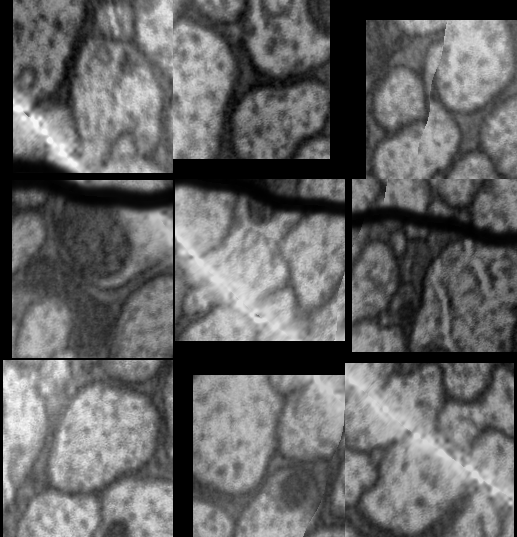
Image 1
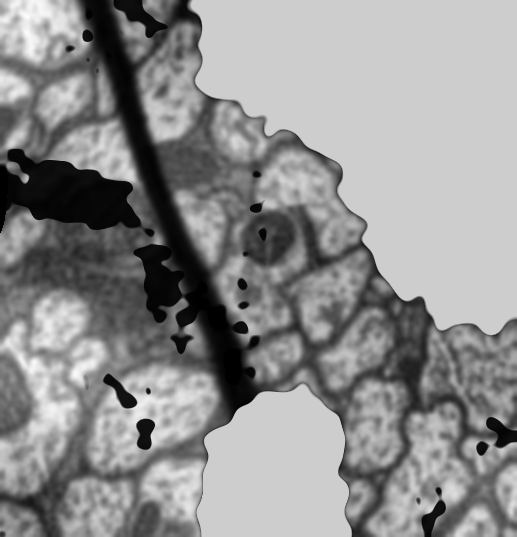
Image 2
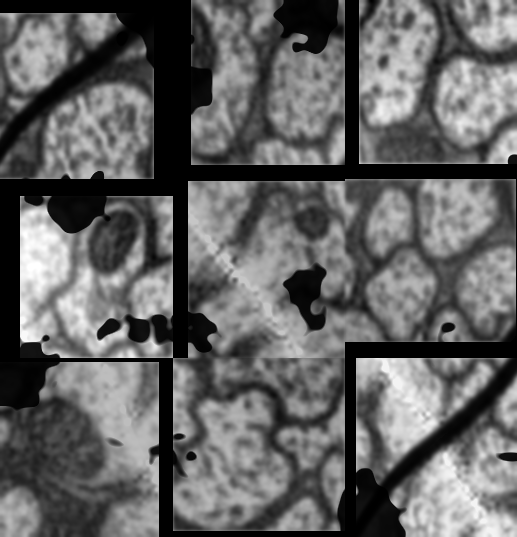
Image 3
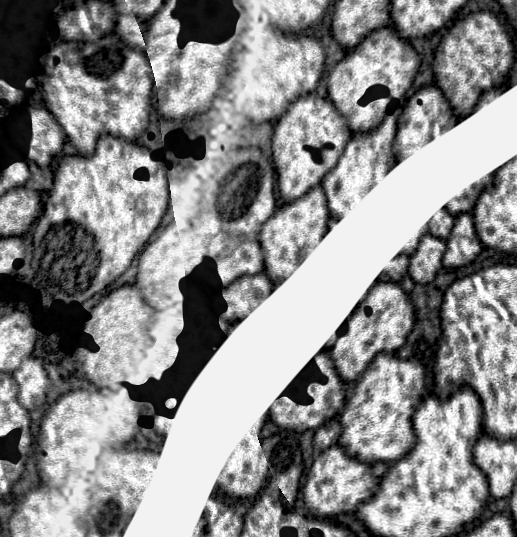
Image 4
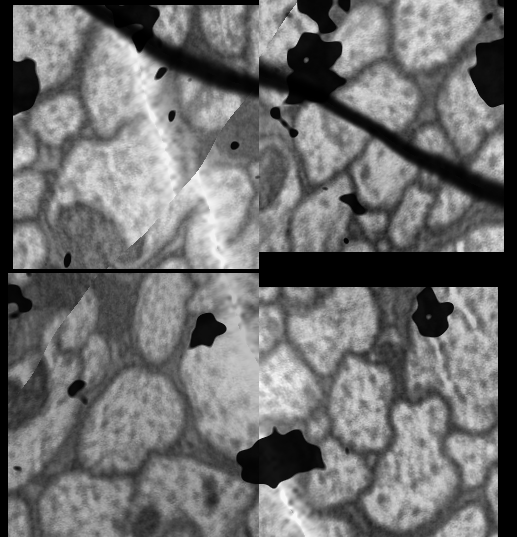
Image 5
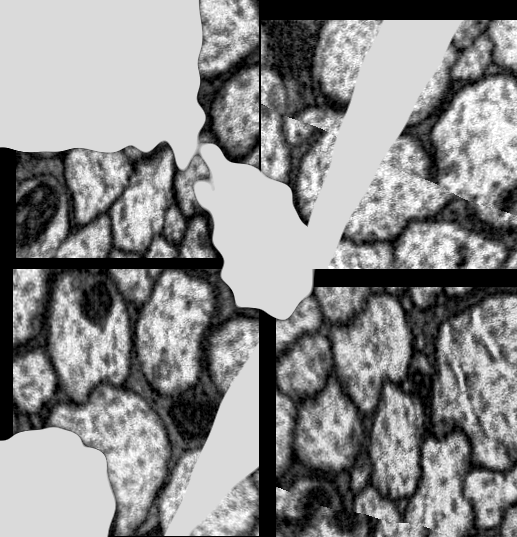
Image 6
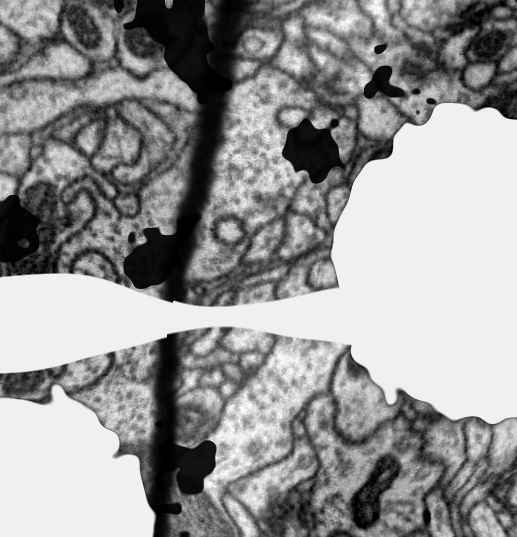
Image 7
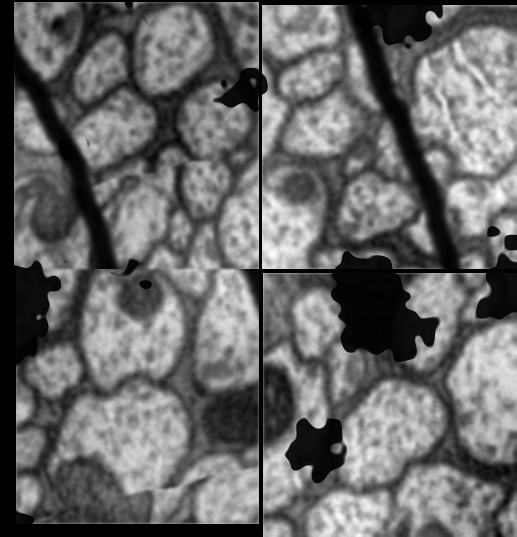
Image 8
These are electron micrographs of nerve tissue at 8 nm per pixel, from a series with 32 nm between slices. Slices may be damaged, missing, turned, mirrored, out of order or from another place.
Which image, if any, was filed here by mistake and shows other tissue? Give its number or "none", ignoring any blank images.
7

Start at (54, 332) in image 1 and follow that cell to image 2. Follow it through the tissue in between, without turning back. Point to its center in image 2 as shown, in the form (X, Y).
(58, 317)

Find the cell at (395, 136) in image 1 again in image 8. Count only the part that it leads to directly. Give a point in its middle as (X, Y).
(122, 125)

